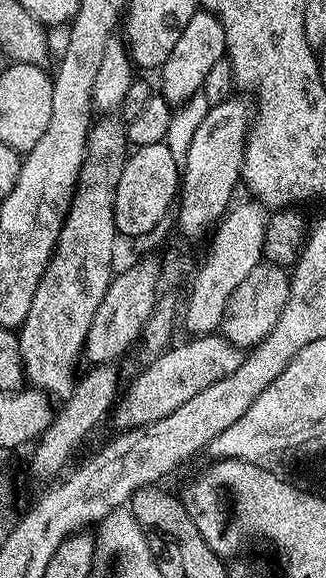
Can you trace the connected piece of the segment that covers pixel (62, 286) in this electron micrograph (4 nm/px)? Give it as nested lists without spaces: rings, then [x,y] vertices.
[[[102,116],[101,121],[96,120],[91,126],[79,182],[64,216],[55,252],[38,281],[29,313],[17,333],[26,380],[59,401],[70,398],[75,389],[75,367],[84,354],[89,327],[115,273],[115,239],[119,237],[115,195],[127,158],[124,149],[129,142],[124,122],[114,117]]]

